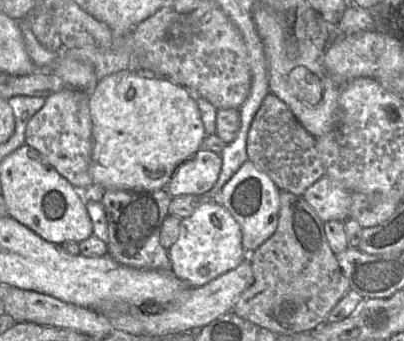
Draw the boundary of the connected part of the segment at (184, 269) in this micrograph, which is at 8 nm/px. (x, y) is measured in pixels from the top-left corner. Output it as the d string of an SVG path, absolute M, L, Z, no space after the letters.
M202 201L193 214L180 221L179 236L169 249L171 271L188 287L201 287L217 277L234 270L247 258L242 245L242 230L230 212L218 201Z

